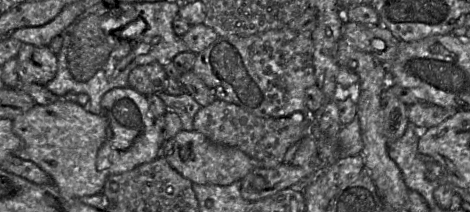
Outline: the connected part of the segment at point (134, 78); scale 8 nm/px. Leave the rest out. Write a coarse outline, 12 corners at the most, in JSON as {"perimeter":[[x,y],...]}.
{"perimeter":[[152,62],[134,68],[128,87],[147,96],[167,93],[167,75]]}

